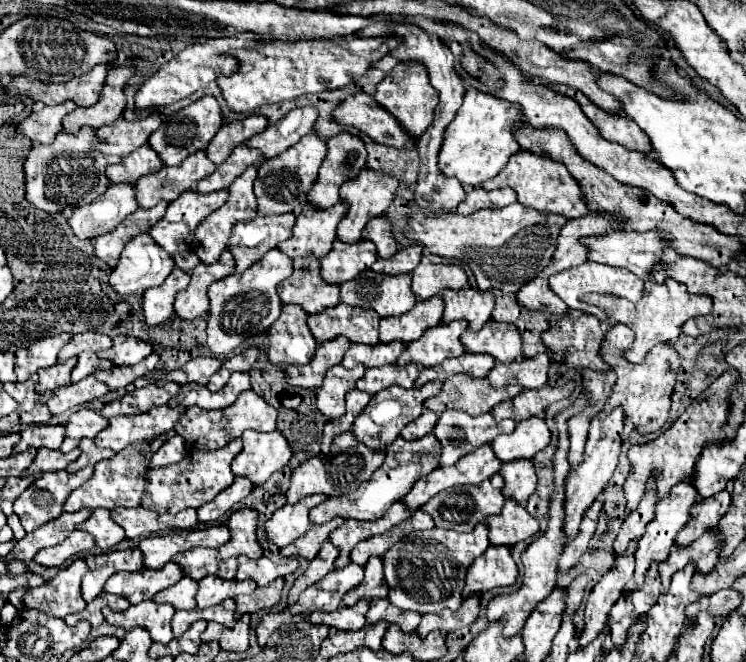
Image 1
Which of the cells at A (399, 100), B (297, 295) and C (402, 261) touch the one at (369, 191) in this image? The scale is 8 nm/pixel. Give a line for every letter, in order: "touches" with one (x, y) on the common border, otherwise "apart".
A: apart
B: apart
C: apart

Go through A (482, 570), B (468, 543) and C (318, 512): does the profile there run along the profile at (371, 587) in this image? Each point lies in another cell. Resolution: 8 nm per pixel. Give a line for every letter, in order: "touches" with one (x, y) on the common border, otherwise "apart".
A: apart
B: touches (384, 577)
C: apart

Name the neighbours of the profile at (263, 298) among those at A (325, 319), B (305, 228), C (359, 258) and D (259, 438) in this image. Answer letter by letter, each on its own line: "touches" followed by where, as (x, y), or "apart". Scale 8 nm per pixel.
A: apart
B: touches (285, 253)
C: apart
D: apart

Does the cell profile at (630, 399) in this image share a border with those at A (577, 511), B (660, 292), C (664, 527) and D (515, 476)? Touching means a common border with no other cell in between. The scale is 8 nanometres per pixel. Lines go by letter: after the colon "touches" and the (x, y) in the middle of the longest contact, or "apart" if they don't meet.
A: touches (614, 408)
B: touches (634, 341)
C: apart
D: apart

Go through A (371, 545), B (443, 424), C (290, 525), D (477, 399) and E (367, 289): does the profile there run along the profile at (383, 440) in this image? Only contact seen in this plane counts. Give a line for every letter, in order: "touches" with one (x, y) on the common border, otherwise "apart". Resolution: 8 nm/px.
A: apart
B: apart
C: apart
D: touches (433, 396)
E: apart

